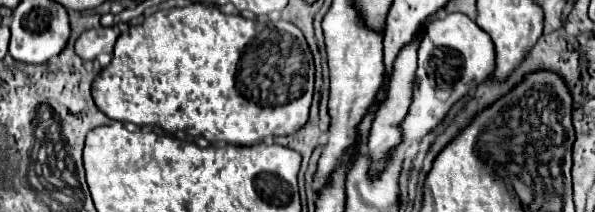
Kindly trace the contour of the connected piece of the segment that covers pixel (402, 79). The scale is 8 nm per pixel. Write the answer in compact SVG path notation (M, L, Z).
M417 38L415 42L411 42L409 46L405 46L399 54L399 58L395 60L395 72L391 76L391 86L389 86L389 96L387 100L381 104L381 108L377 110L377 116L373 120L373 126L371 126L371 134L369 134L369 142L367 142L367 152L373 160L373 166L371 166L371 172L373 174L379 174L387 162L387 152L397 146L401 142L401 130L399 130L399 124L401 120L405 118L407 114L407 108L411 104L411 90L413 90L413 82L415 82L415 70L417 70L417 48L419 48L419 40Z

